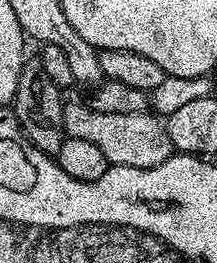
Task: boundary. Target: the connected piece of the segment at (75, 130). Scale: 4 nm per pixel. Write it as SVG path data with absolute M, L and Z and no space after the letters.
M85 100L70 101L64 107L66 136L96 143L111 165L151 169L164 163L175 152L172 139L168 139L165 124L153 112L116 115L108 111L96 111Z

